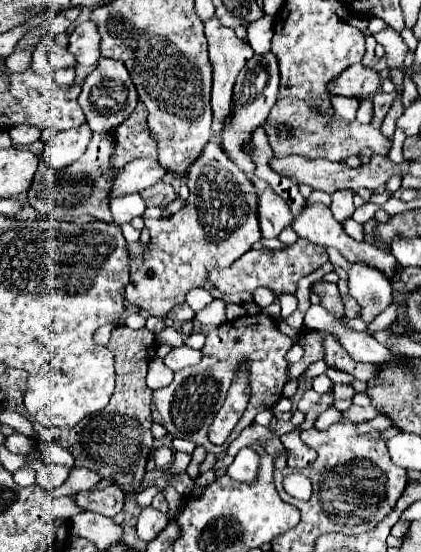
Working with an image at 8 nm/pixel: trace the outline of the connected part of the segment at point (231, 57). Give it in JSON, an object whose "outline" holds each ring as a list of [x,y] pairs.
{"outline":[[[211,17],[205,21],[205,37],[209,41],[209,59],[213,65],[213,91],[211,91],[211,105],[213,105],[213,117],[219,123],[225,123],[231,113],[231,95],[233,95],[233,83],[241,67],[253,57],[253,49],[237,39],[235,31],[221,25],[217,17]]]}

